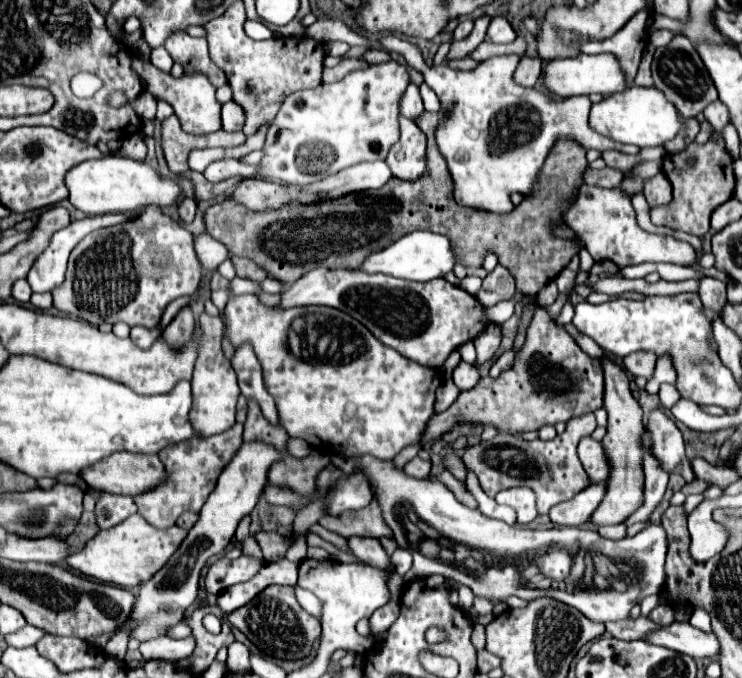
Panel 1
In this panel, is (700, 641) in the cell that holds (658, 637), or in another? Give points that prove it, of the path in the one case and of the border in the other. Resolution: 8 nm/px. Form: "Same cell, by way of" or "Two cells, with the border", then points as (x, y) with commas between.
Same cell, by way of (698, 643)

